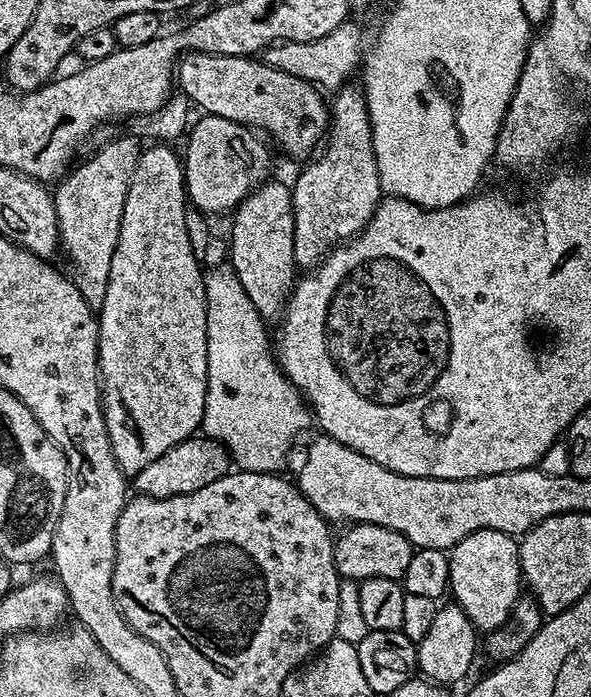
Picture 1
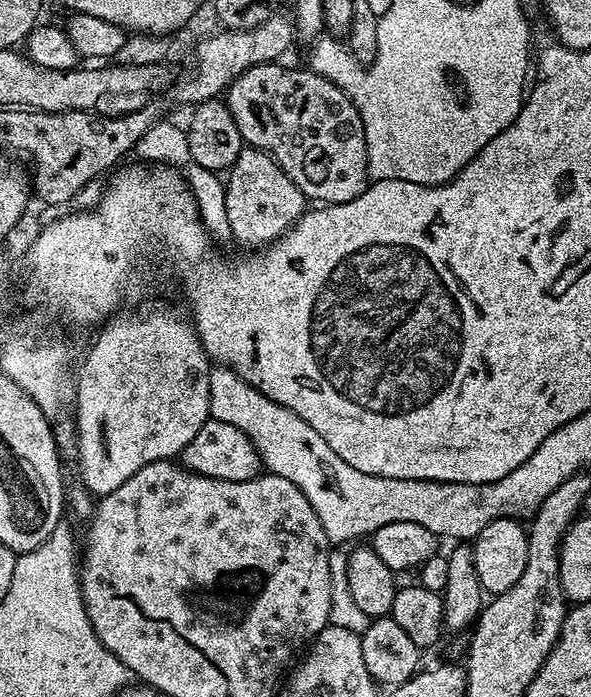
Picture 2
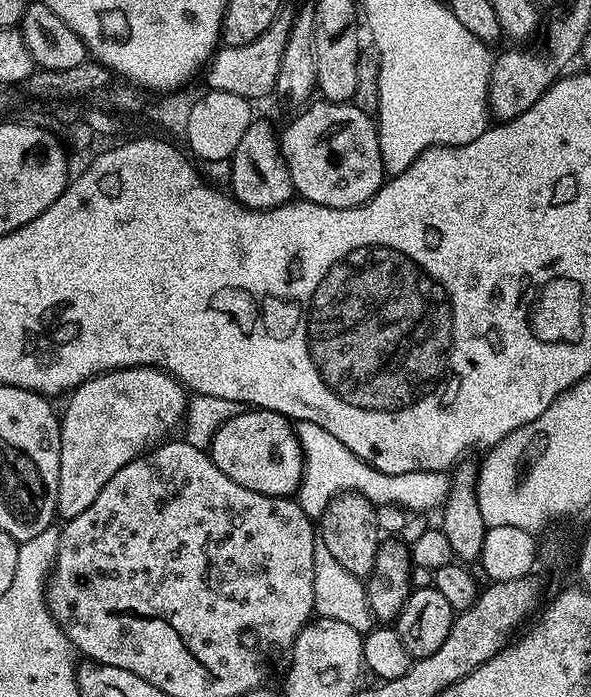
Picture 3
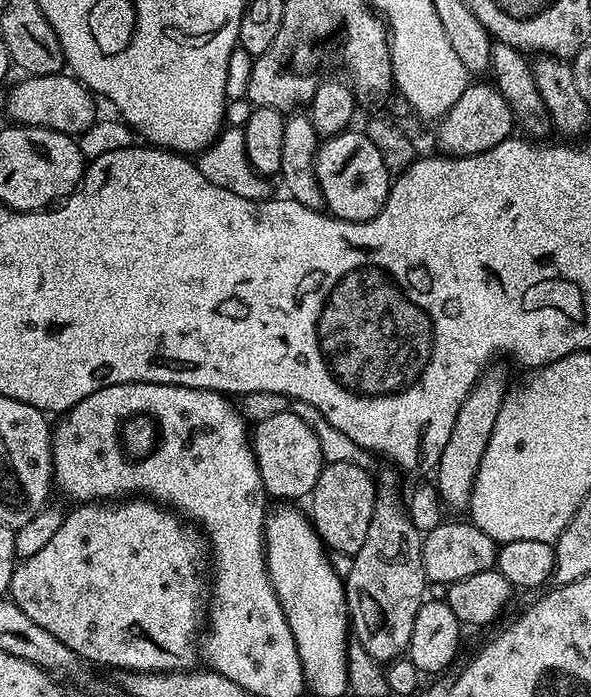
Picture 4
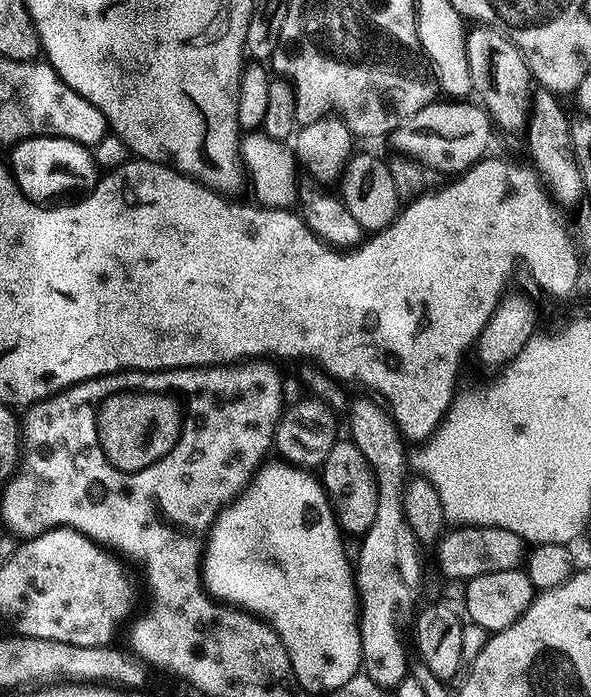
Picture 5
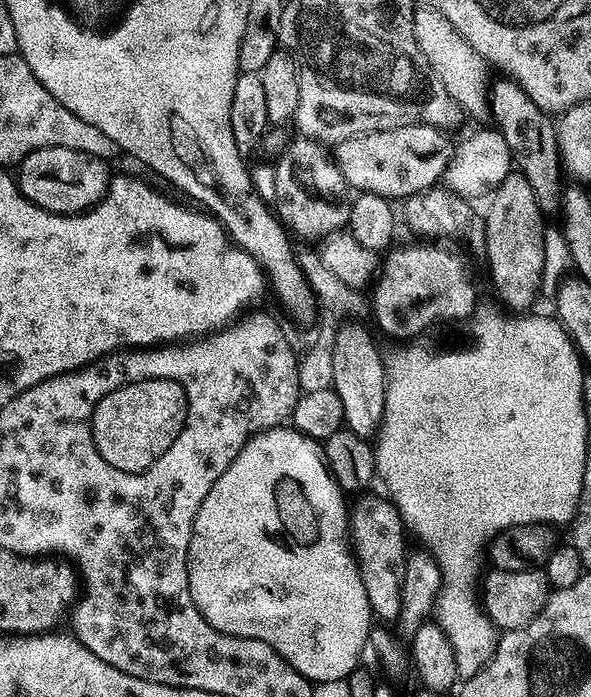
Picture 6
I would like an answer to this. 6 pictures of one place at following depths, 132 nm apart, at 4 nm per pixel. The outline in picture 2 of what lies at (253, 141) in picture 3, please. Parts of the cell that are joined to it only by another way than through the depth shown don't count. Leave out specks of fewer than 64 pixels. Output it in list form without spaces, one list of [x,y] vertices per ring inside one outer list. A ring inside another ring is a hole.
[[[251,146],[241,147],[238,158],[232,163],[231,168],[226,172],[226,218],[230,218],[230,230],[232,231],[232,240],[235,243],[245,244],[245,249],[259,250],[266,244],[271,244],[284,235],[306,211],[306,197],[298,186],[280,169],[279,162],[263,152],[261,148]]]

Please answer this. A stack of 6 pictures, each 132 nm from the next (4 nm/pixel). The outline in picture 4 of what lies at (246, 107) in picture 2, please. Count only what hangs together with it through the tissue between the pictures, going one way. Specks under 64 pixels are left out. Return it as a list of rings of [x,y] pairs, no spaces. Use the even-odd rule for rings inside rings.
[[[345,130],[329,136],[316,150],[316,177],[324,195],[324,208],[338,220],[369,220],[388,200],[390,175],[382,155],[364,130]]]

